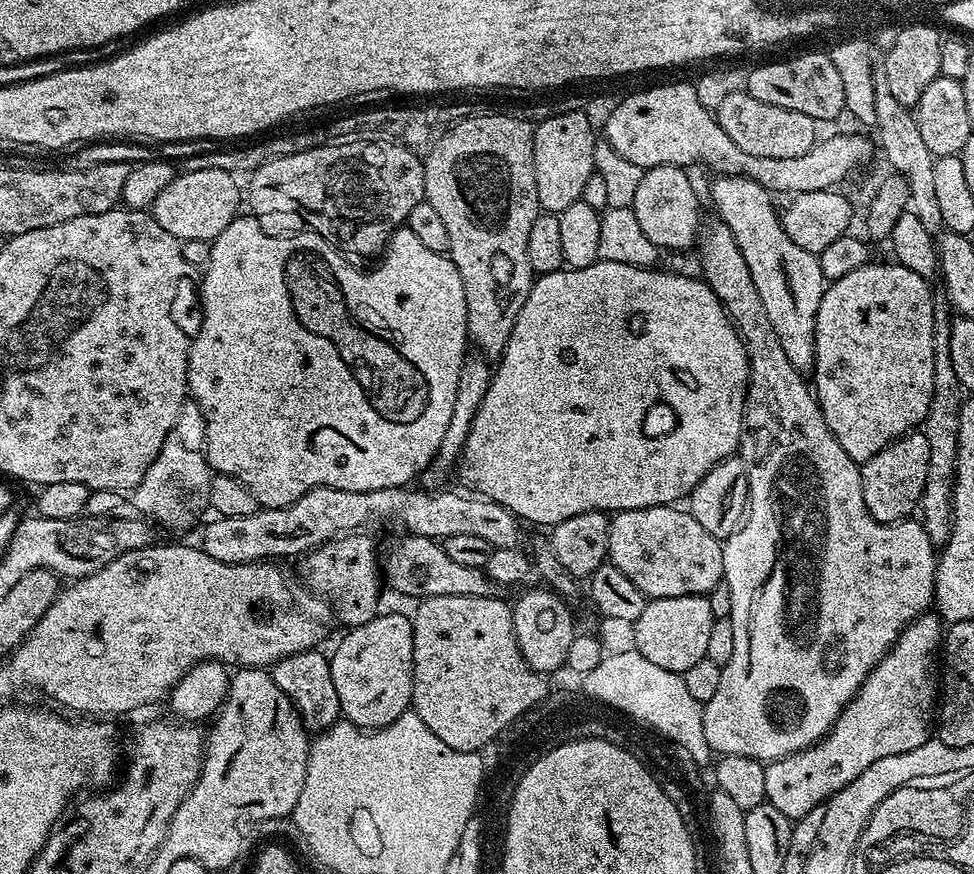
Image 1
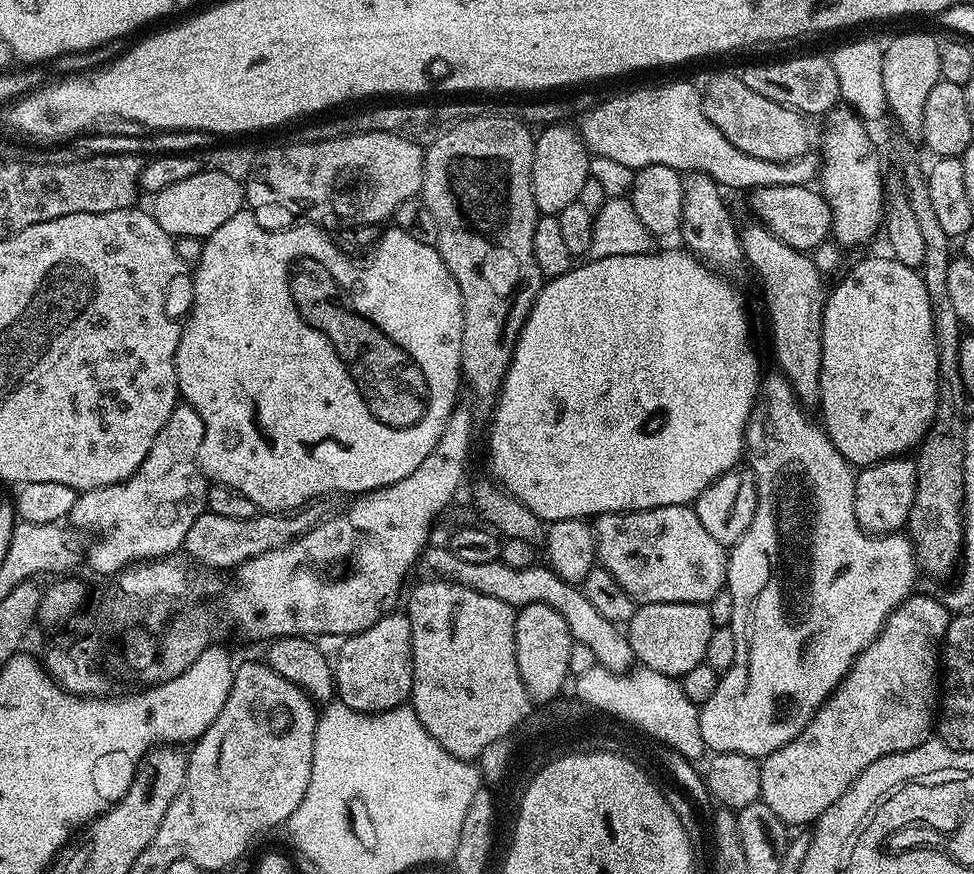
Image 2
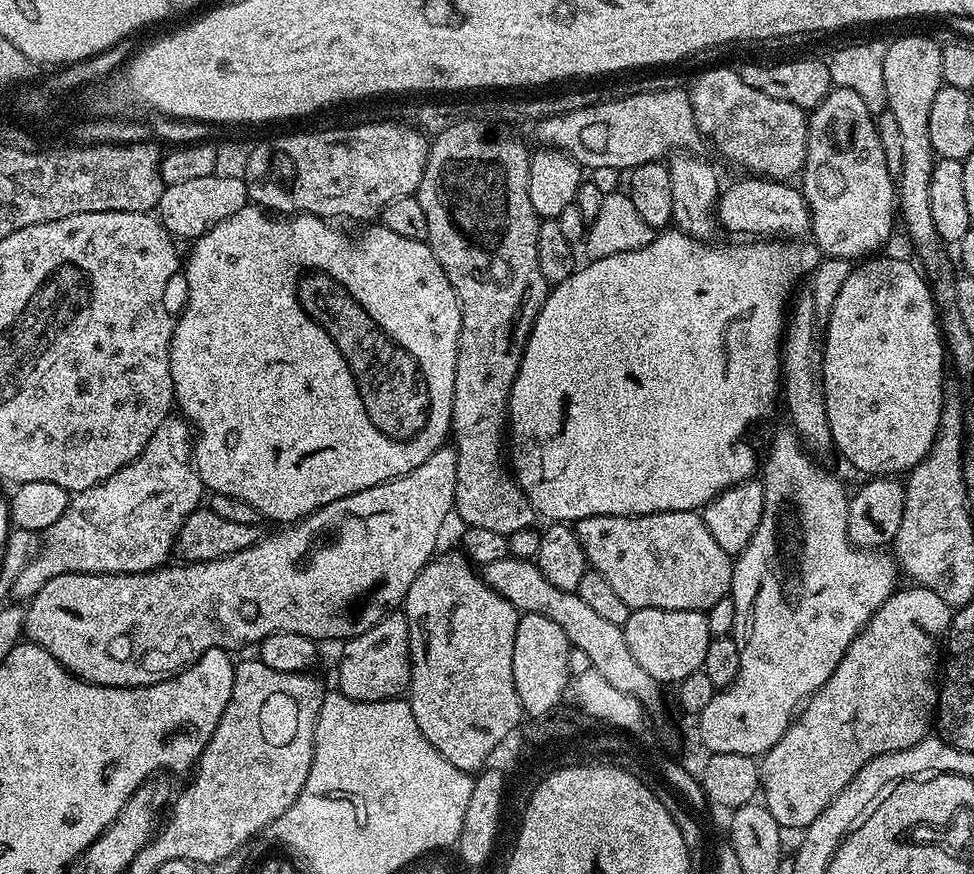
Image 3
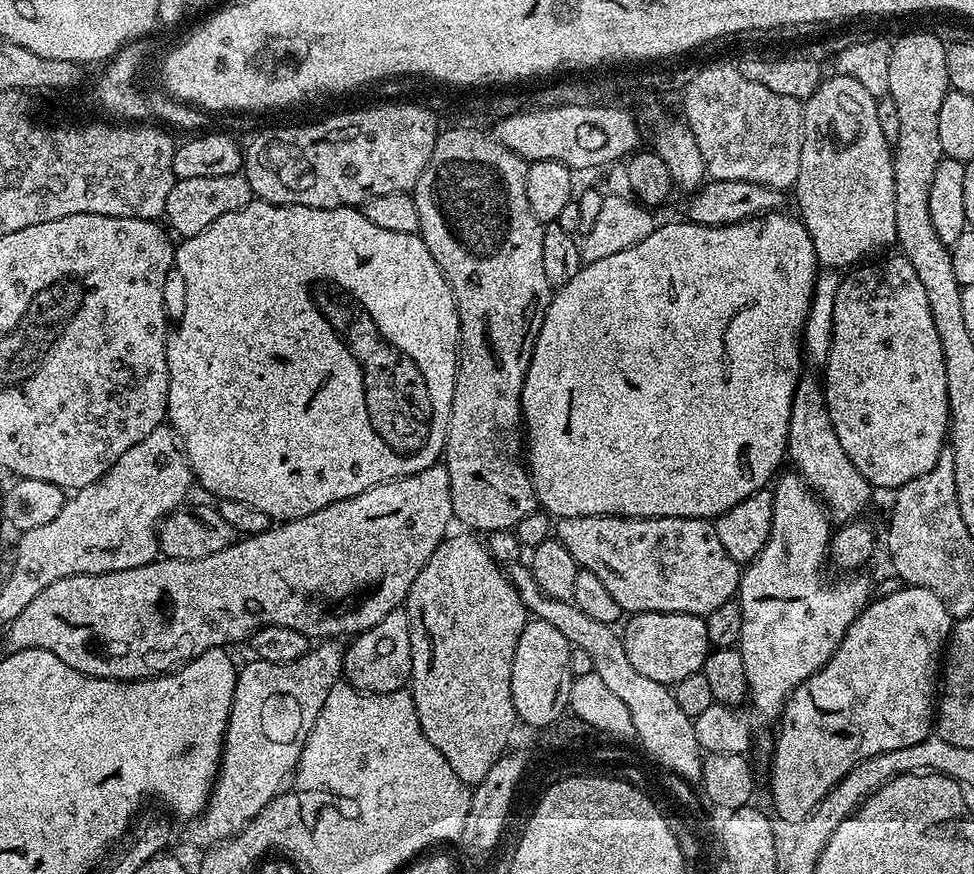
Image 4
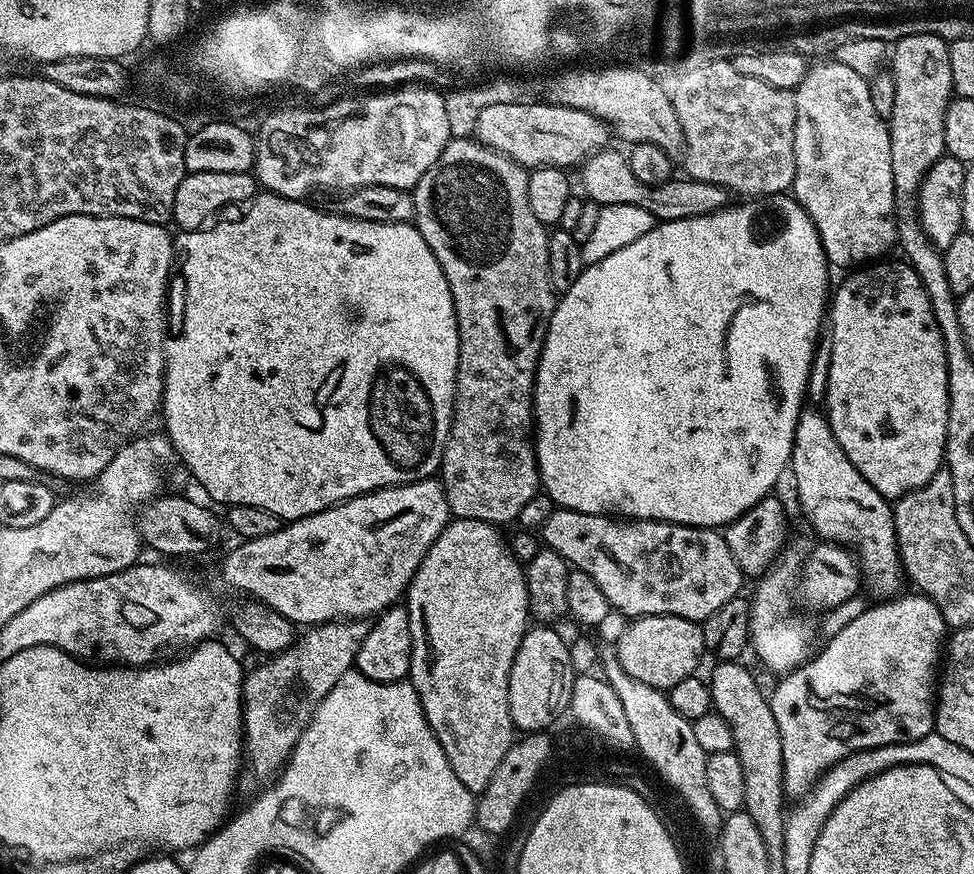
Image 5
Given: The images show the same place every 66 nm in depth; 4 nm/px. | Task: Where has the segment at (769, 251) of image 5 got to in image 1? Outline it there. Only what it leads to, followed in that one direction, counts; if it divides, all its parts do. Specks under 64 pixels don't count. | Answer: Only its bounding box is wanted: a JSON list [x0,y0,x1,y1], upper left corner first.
[458,259,748,526]

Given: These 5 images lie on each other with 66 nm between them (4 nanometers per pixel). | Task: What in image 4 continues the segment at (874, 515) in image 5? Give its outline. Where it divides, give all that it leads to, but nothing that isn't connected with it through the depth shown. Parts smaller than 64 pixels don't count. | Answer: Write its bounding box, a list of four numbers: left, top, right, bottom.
[787,374,874,522]

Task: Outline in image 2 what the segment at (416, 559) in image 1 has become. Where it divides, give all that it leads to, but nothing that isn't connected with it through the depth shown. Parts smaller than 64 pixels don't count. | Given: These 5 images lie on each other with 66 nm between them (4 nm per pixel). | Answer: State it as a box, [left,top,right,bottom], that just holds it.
[422,546,634,673]

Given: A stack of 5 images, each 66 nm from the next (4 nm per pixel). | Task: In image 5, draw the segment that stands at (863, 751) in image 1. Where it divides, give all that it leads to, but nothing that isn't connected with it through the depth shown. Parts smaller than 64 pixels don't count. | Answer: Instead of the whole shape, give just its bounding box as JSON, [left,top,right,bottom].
[770,594,946,797]

